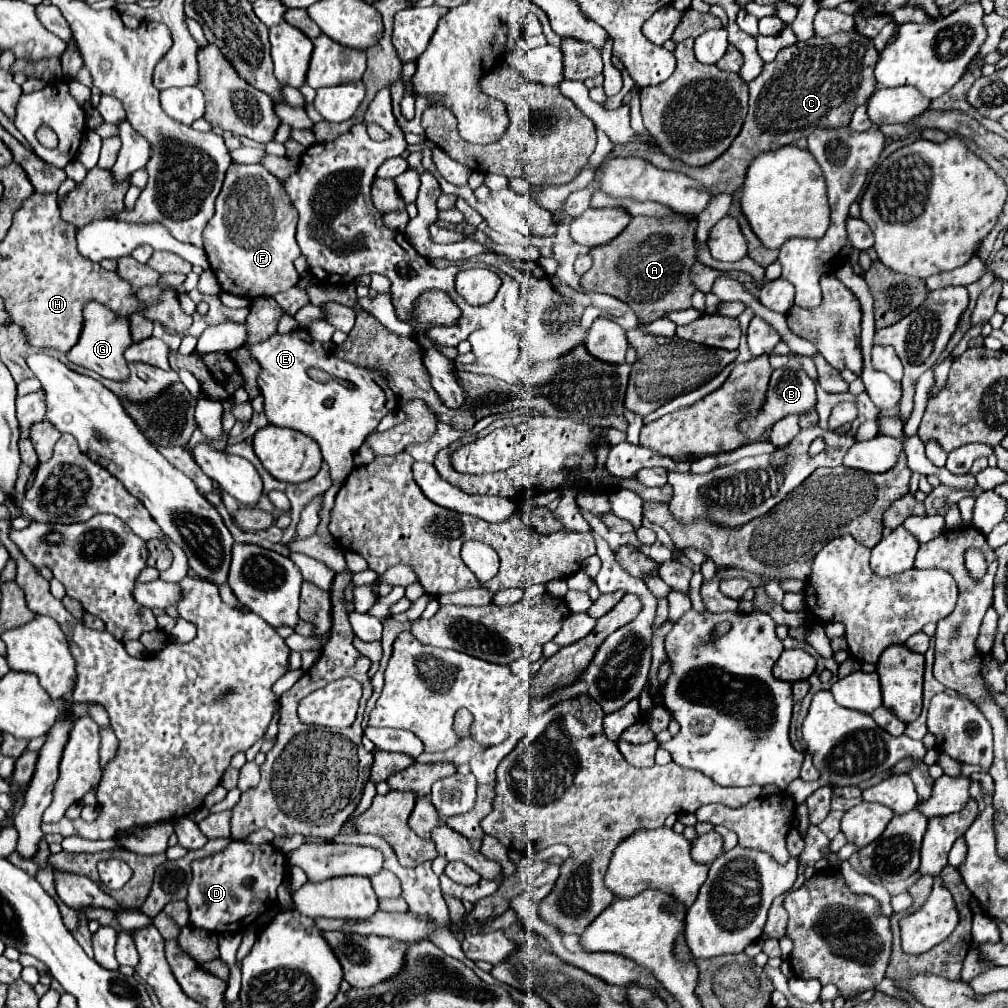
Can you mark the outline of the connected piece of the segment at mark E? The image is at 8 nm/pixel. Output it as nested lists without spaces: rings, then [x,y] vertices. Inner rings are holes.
[[[294,329],[290,333],[276,333],[272,335],[268,341],[262,341],[258,345],[254,345],[250,349],[250,353],[260,361],[262,365],[262,373],[258,375],[258,387],[260,393],[264,397],[264,413],[268,417],[268,421],[272,425],[280,425],[280,427],[290,427],[296,429],[304,435],[308,435],[310,439],[314,439],[322,451],[324,461],[330,467],[330,479],[334,485],[340,485],[340,481],[346,479],[346,475],[350,475],[350,471],[354,469],[354,455],[358,453],[364,437],[378,427],[378,423],[382,421],[382,417],[390,411],[398,409],[398,399],[394,397],[394,393],[390,393],[388,389],[388,381],[386,377],[382,377],[378,373],[378,369],[370,369],[370,367],[358,367],[350,361],[342,361],[338,357],[334,357],[334,353],[326,351],[322,343],[314,341],[310,337],[310,333],[306,329]],[[310,367],[318,367],[328,371],[330,375],[338,377],[340,381],[348,381],[352,387],[346,387],[344,383],[318,383],[312,381],[308,377],[308,369]]]

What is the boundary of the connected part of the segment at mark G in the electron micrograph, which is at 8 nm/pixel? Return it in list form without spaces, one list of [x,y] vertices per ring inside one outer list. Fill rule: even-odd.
[[[90,301],[84,309],[84,327],[82,337],[78,339],[78,345],[68,351],[68,359],[76,365],[88,367],[102,377],[122,381],[128,377],[128,367],[124,359],[124,351],[132,345],[130,335],[130,317],[116,317],[116,313],[110,313],[106,305],[98,305],[96,301]]]

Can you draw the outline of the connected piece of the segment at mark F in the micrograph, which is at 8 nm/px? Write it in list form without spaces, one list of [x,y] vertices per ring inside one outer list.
[[[232,163],[226,171],[216,213],[204,229],[204,249],[220,287],[240,297],[264,297],[288,291],[300,281],[294,261],[300,257],[294,241],[298,213],[282,189],[282,181],[264,165]]]

